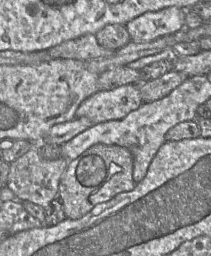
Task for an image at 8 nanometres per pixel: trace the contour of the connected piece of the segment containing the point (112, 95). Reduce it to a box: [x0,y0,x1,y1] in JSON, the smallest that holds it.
[76,84,143,124]

